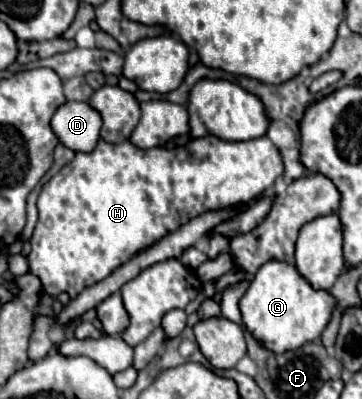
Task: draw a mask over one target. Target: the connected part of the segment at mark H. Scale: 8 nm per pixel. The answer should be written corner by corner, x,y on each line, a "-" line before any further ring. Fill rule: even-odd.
208,134
172,150
142,150
132,146
130,140
120,144
98,140
98,146
92,152
76,152
74,160
44,184
38,196
38,212
42,212
42,218
38,218
30,240
30,272
42,280
46,294
58,296
60,292
68,292
70,298
76,298
86,286
104,280
118,266
132,260
134,254
150,248
160,238
184,226
194,218
194,210
196,216
200,216
208,210
248,204
282,174
282,156
268,136
246,142
228,142

